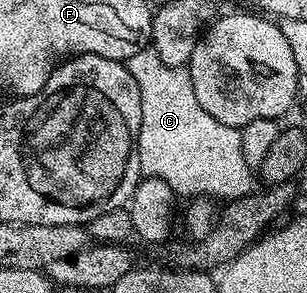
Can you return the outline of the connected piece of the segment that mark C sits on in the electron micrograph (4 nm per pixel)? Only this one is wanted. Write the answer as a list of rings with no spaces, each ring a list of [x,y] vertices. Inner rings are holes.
[[[153,49],[136,53],[125,60],[125,64],[132,77],[136,77],[140,89],[142,120],[138,160],[142,175],[162,178],[178,197],[213,197],[218,201],[229,201],[251,194],[255,190],[256,175],[248,161],[244,161],[240,130],[216,121],[216,117],[196,101],[189,70],[164,65]]]

